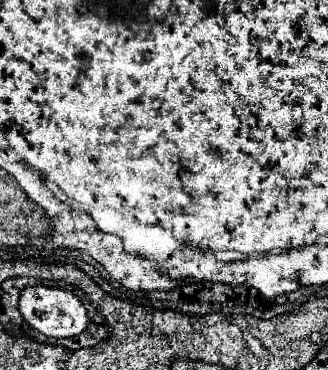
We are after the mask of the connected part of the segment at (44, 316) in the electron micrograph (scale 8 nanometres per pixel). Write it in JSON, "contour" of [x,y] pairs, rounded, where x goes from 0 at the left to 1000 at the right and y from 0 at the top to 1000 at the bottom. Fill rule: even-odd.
{"contour":[[[107,773],[76,778],[58,805],[58,843],[76,876],[88,876],[101,892],[149,908],[149,914],[216,914],[259,892],[265,881],[265,838],[241,816],[241,805],[223,789],[198,789],[180,778],[143,778],[143,773]]]}

